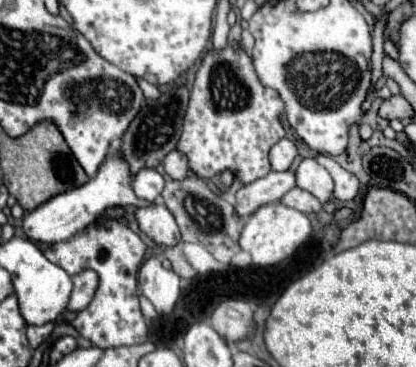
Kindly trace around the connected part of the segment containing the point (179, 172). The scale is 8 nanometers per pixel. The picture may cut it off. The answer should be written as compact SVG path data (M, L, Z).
M171 151L165 161L163 161L163 167L165 167L165 173L171 177L171 179L185 179L187 173L189 173L189 165L187 165L187 159L181 151Z

